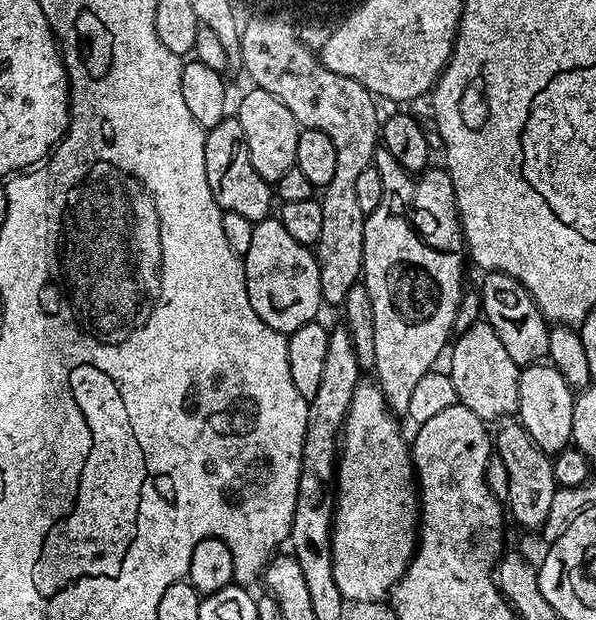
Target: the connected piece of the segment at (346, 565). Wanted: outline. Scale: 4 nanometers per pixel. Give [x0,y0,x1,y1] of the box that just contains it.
[332,382,420,601]

